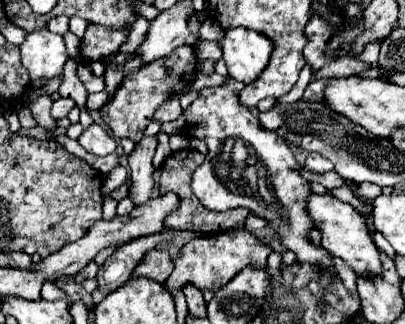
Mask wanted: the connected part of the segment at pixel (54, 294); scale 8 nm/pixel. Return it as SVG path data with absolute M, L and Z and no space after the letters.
M53 282L49 284L43 284L43 290L41 290L41 296L47 298L47 300L65 300L67 302L67 294L63 290L59 290Z

